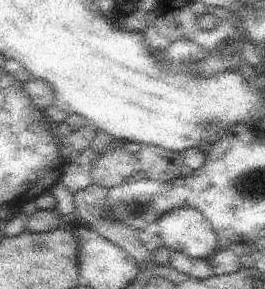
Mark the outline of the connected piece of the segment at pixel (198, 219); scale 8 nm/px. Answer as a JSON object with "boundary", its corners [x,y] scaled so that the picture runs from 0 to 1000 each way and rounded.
{"boundary":[[[687,716],[596,758],[623,855],[702,875],[725,896],[792,896],[823,865],[823,820],[785,758],[747,723]]]}

